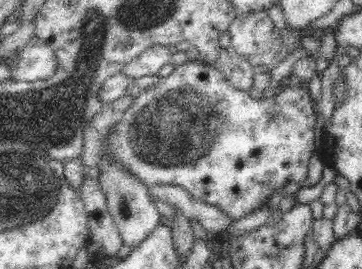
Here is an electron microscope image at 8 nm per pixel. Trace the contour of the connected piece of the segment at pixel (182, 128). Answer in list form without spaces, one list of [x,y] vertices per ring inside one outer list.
[[[187,61],[185,64],[176,65],[173,72],[160,77],[151,87],[142,90],[141,95],[133,98],[132,104],[122,112],[122,120],[112,124],[112,130],[108,131],[110,144],[108,144],[108,155],[110,159],[118,161],[122,167],[126,167],[130,174],[140,179],[143,184],[150,188],[156,184],[176,184],[184,188],[193,198],[199,201],[211,204],[225,212],[233,220],[244,218],[246,214],[260,211],[260,206],[267,202],[274,190],[283,186],[286,181],[302,183],[307,176],[308,160],[312,153],[318,150],[320,139],[314,136],[314,125],[316,122],[316,113],[312,109],[312,99],[310,93],[306,91],[299,81],[293,81],[288,86],[277,90],[277,94],[272,97],[263,97],[254,99],[248,95],[248,91],[238,90],[228,84],[226,77],[213,66],[206,65],[200,61]]]

